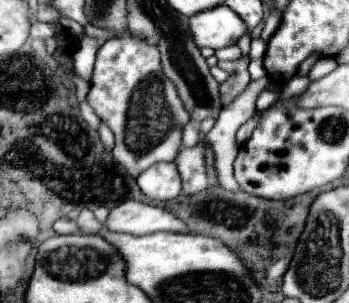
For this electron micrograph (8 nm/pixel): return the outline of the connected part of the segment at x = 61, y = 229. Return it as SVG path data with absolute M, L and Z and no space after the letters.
M61 218L61 220L57 220L57 222L53 224L53 230L55 230L57 234L75 234L75 232L79 232L79 226L77 226L73 220Z

